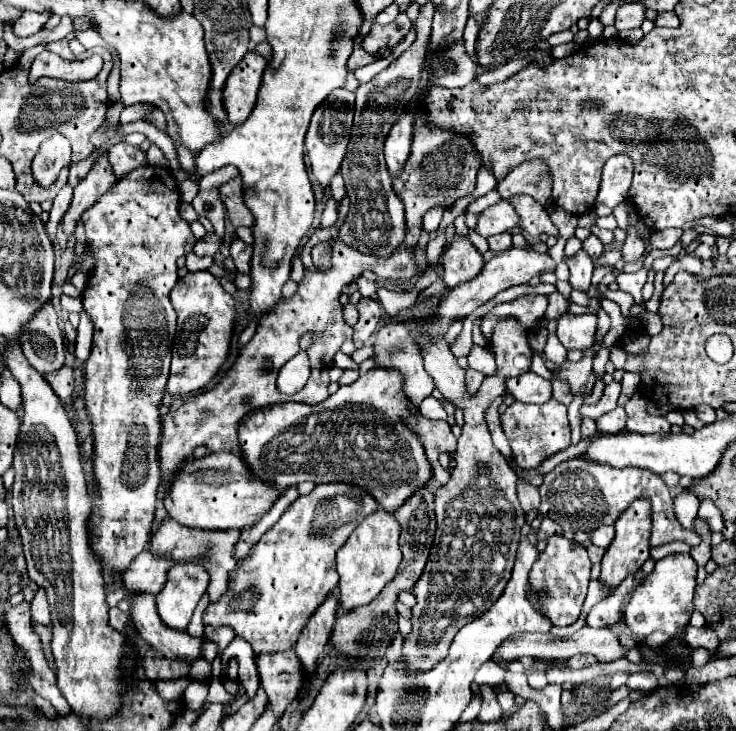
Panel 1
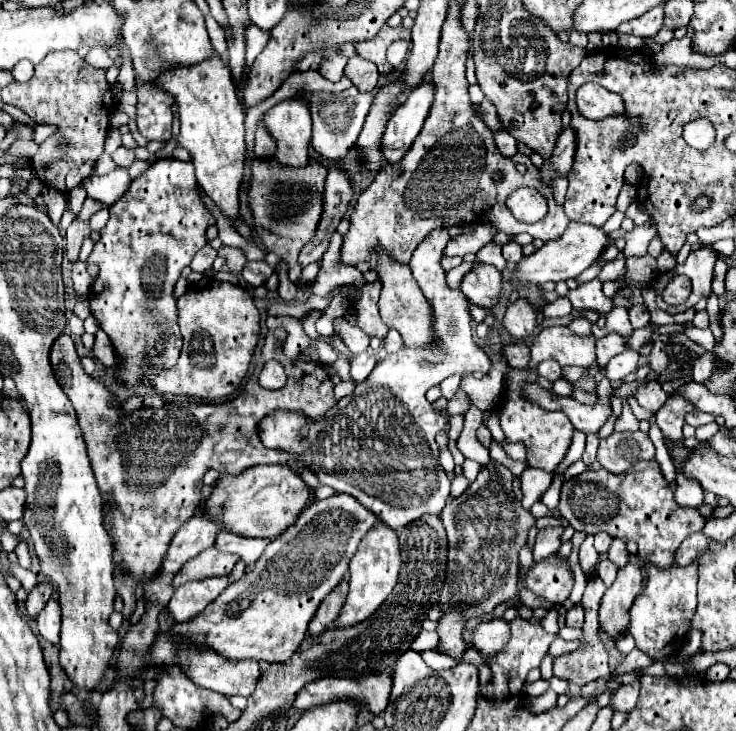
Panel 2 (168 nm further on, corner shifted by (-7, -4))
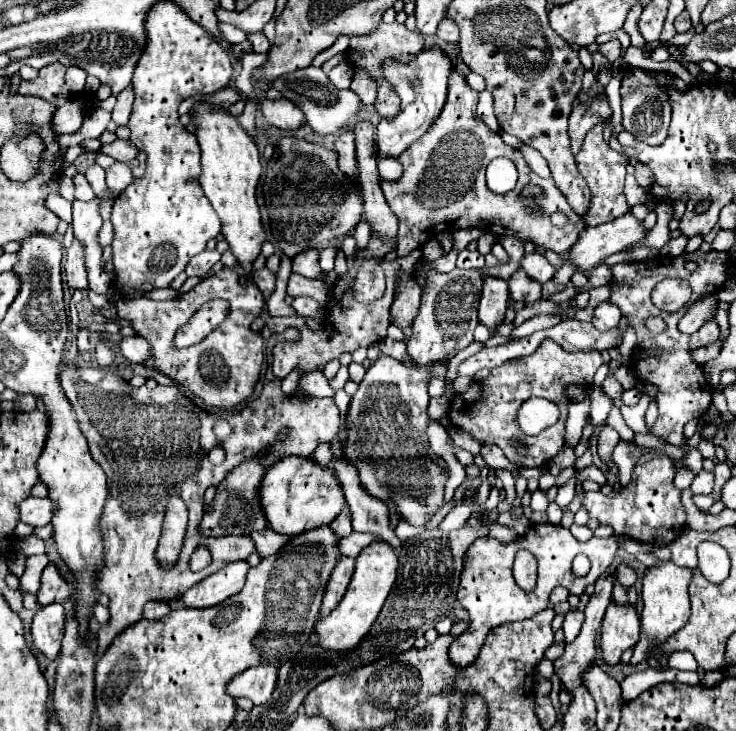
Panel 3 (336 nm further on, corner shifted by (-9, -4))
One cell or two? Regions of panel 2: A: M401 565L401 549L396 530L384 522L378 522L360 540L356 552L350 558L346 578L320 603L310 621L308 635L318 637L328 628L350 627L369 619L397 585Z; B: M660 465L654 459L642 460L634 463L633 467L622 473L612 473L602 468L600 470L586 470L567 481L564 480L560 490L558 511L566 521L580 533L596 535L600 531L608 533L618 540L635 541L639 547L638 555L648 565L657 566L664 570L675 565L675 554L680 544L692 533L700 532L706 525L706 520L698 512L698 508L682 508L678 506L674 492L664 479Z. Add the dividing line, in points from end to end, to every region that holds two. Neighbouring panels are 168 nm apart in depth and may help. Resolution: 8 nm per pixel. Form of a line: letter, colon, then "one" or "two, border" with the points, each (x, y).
A: two, border (347, 576), (348, 591), (341, 610), (332, 622), (333, 626)
B: one

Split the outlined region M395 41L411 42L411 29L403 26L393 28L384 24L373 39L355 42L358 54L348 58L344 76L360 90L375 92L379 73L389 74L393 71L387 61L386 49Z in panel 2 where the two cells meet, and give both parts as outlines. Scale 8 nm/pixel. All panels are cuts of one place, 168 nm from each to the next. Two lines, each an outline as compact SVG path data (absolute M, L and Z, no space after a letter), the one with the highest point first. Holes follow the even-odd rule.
M384 24L373 39L355 42L355 49L361 59L374 62L379 73L389 74L393 67L387 61L386 49L395 41L411 42L411 29L403 26L393 28Z
M356 54L351 59L348 58L344 76L348 77L360 90L375 92L379 72L374 62L361 59L361 57Z

